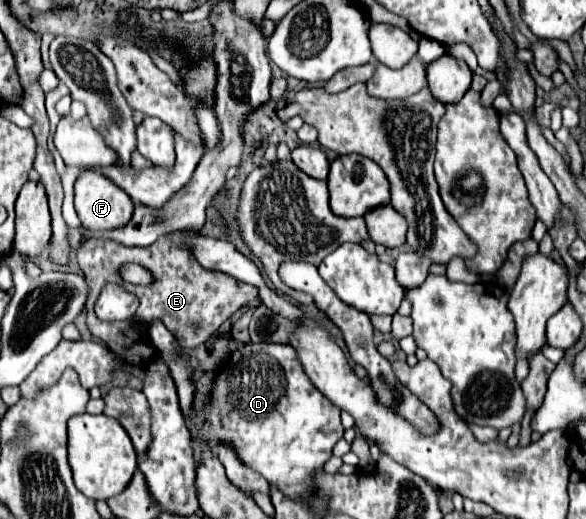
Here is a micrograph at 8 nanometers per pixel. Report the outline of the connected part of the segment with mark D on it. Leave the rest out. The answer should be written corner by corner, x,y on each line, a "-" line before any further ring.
248,343
238,345
224,367
212,381
208,403
208,425
212,435
220,441
220,435
232,435
236,439
236,451
244,463
250,463
254,471
260,471
268,483
280,487
288,497
304,497
312,493
312,473
332,457
332,447
344,435
340,423
340,409
336,409
308,379
298,359
296,349
286,343

